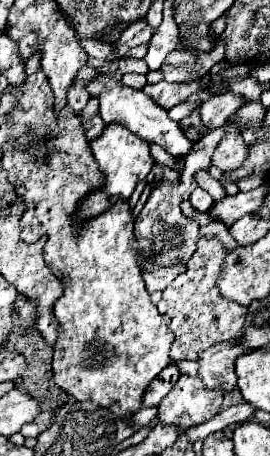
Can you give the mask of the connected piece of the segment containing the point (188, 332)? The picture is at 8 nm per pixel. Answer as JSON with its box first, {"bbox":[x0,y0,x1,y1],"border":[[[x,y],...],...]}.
{"bbox":[157,238,247,360],"border":[[[203,238],[199,240],[197,246],[199,246],[197,252],[193,254],[193,258],[187,264],[187,272],[177,276],[175,282],[163,290],[163,298],[157,304],[157,310],[161,312],[161,315],[167,316],[171,321],[170,329],[175,334],[175,342],[171,346],[171,358],[173,360],[199,360],[199,352],[201,350],[205,350],[205,348],[209,348],[209,346],[213,346],[217,342],[227,342],[227,340],[239,338],[243,322],[245,322],[245,316],[247,316],[247,308],[241,306],[241,304],[225,300],[219,294],[219,288],[215,284],[219,274],[221,274],[219,262],[223,262],[225,256],[227,256],[225,246],[219,240],[203,240]]]}

